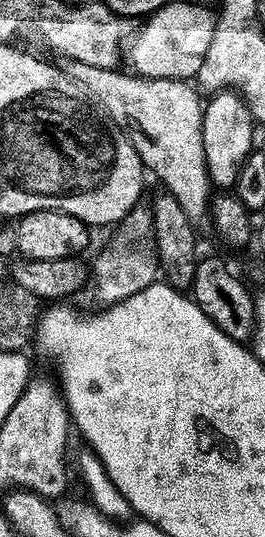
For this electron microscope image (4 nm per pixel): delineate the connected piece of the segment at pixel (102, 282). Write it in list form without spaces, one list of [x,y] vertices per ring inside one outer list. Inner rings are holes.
[[[144,206],[135,208],[121,224],[117,225],[117,232],[110,247],[92,264],[93,278],[88,291],[83,293],[82,299],[86,303],[96,302],[97,307],[107,308],[127,301],[136,294],[143,293],[148,287],[156,284],[160,278],[160,267],[157,262],[150,241],[154,235],[154,220],[151,211]]]

